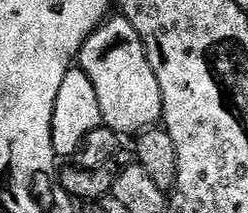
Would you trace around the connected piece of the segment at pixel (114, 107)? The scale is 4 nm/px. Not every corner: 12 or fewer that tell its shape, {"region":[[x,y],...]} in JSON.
{"region":[[107,18],[76,63],[119,137],[162,123],[140,33]]}

